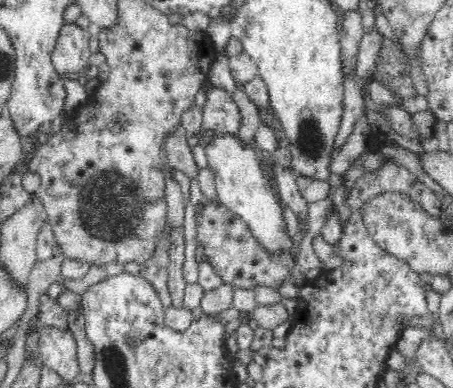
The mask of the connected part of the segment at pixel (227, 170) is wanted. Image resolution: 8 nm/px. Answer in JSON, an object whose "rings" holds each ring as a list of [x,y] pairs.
{"rings":[[[215,132],[216,136],[204,145],[206,160],[214,172],[216,194],[228,209],[242,217],[264,246],[268,249],[291,248],[292,239],[285,238],[280,225],[282,210],[271,191],[271,186],[261,166],[261,159],[254,149],[244,145],[234,132]]]}

